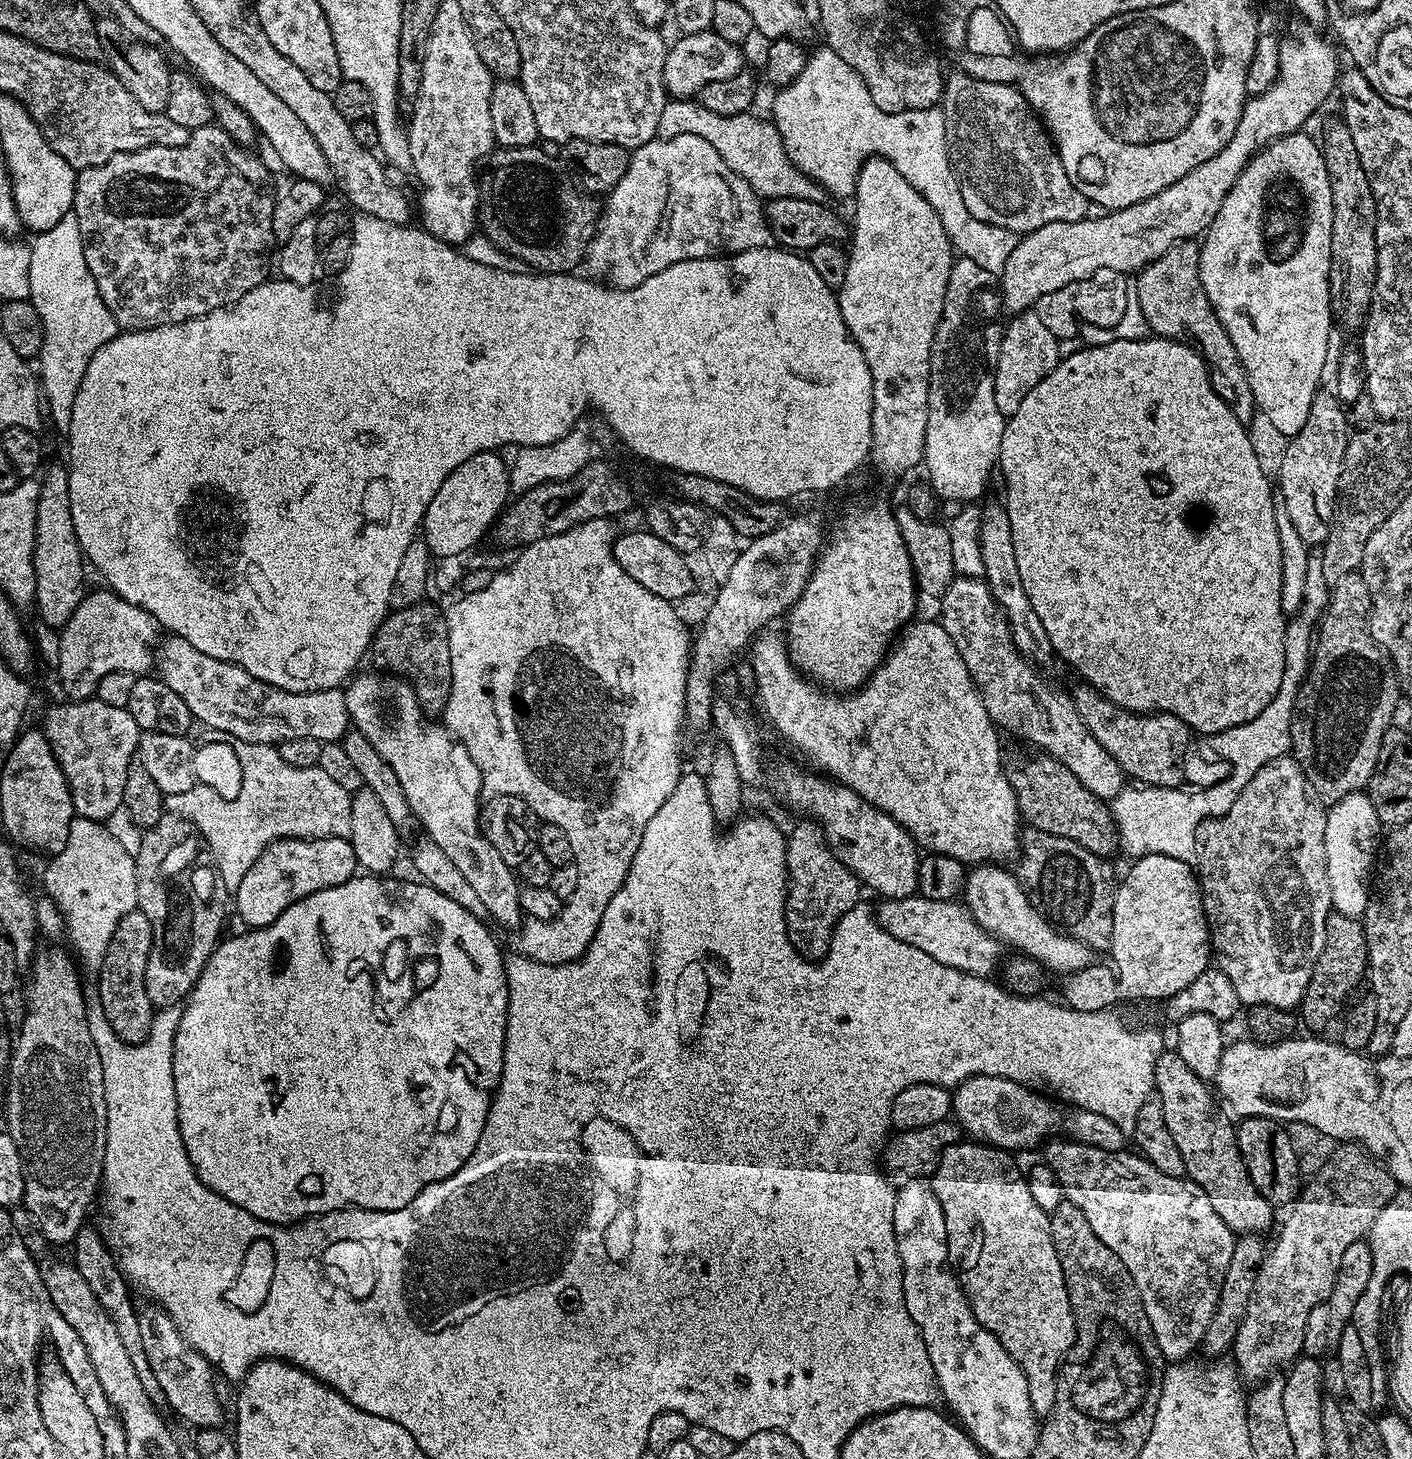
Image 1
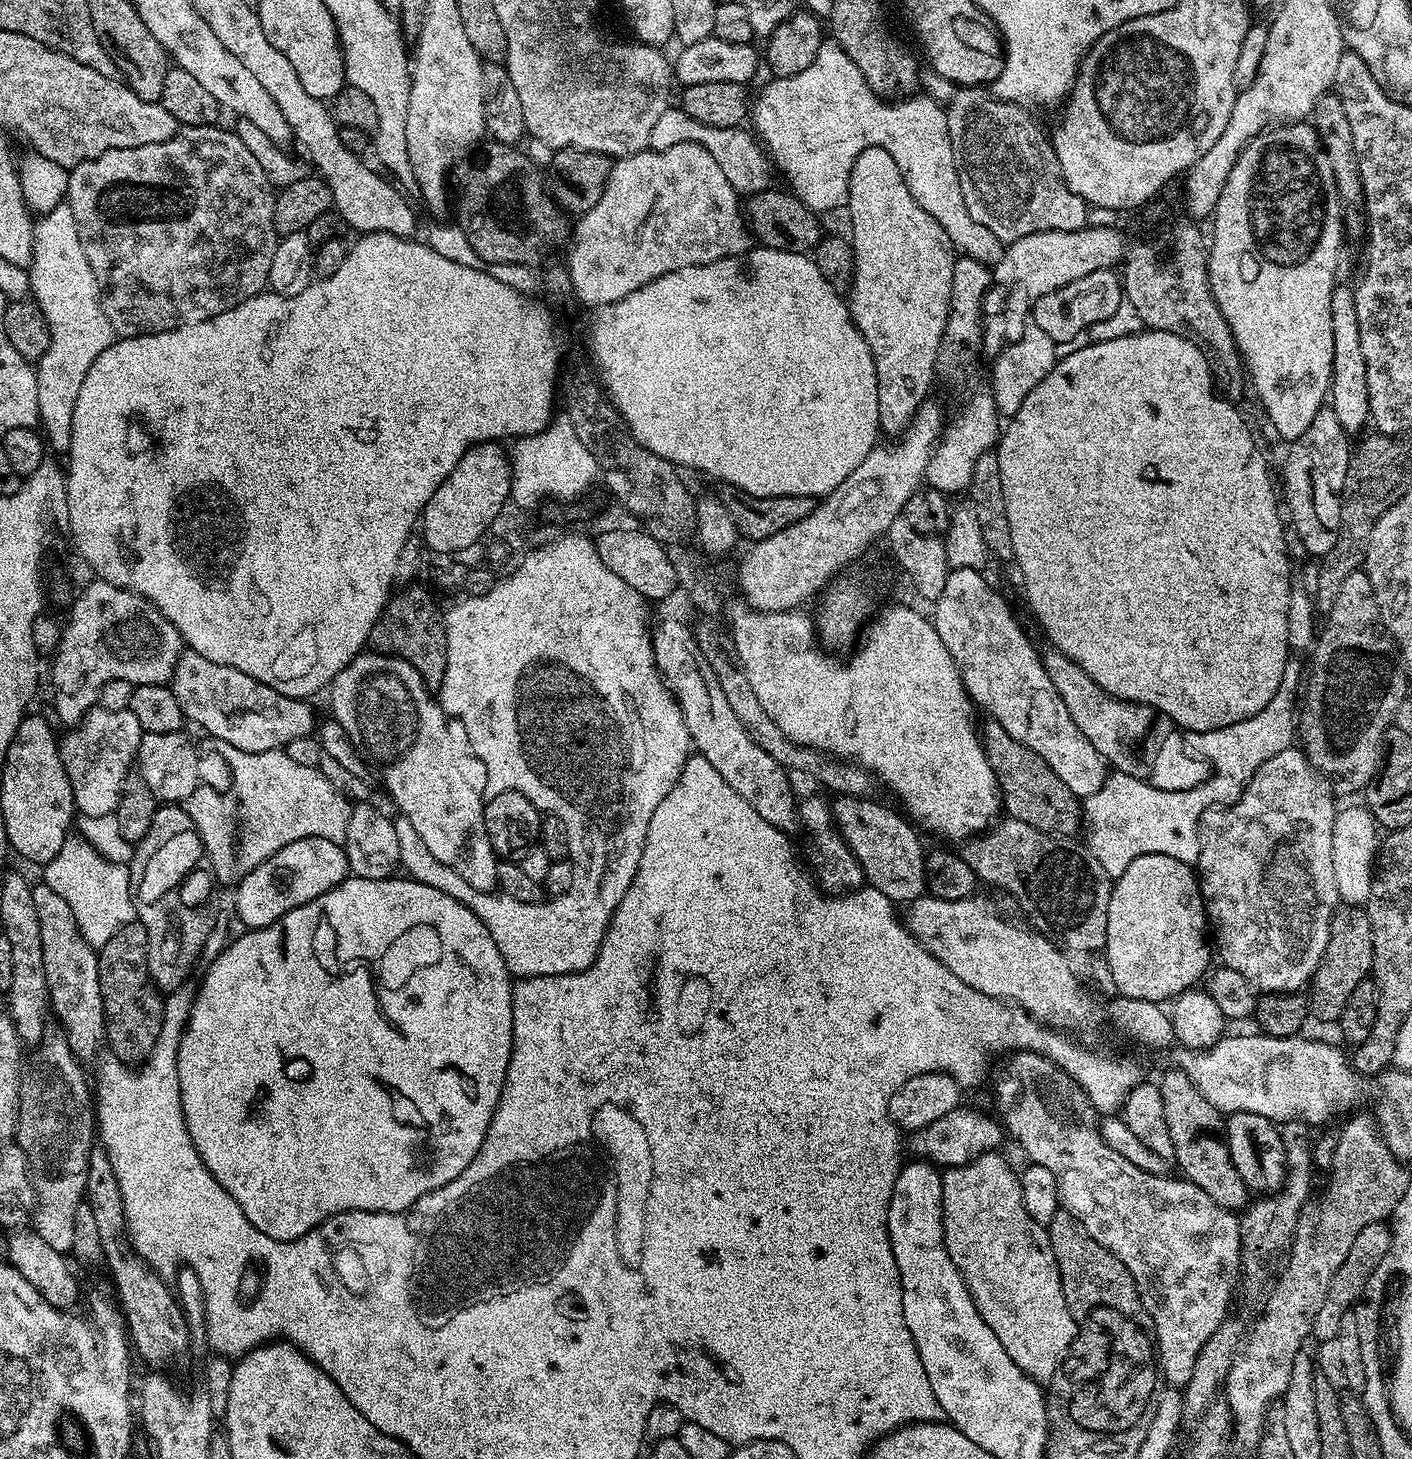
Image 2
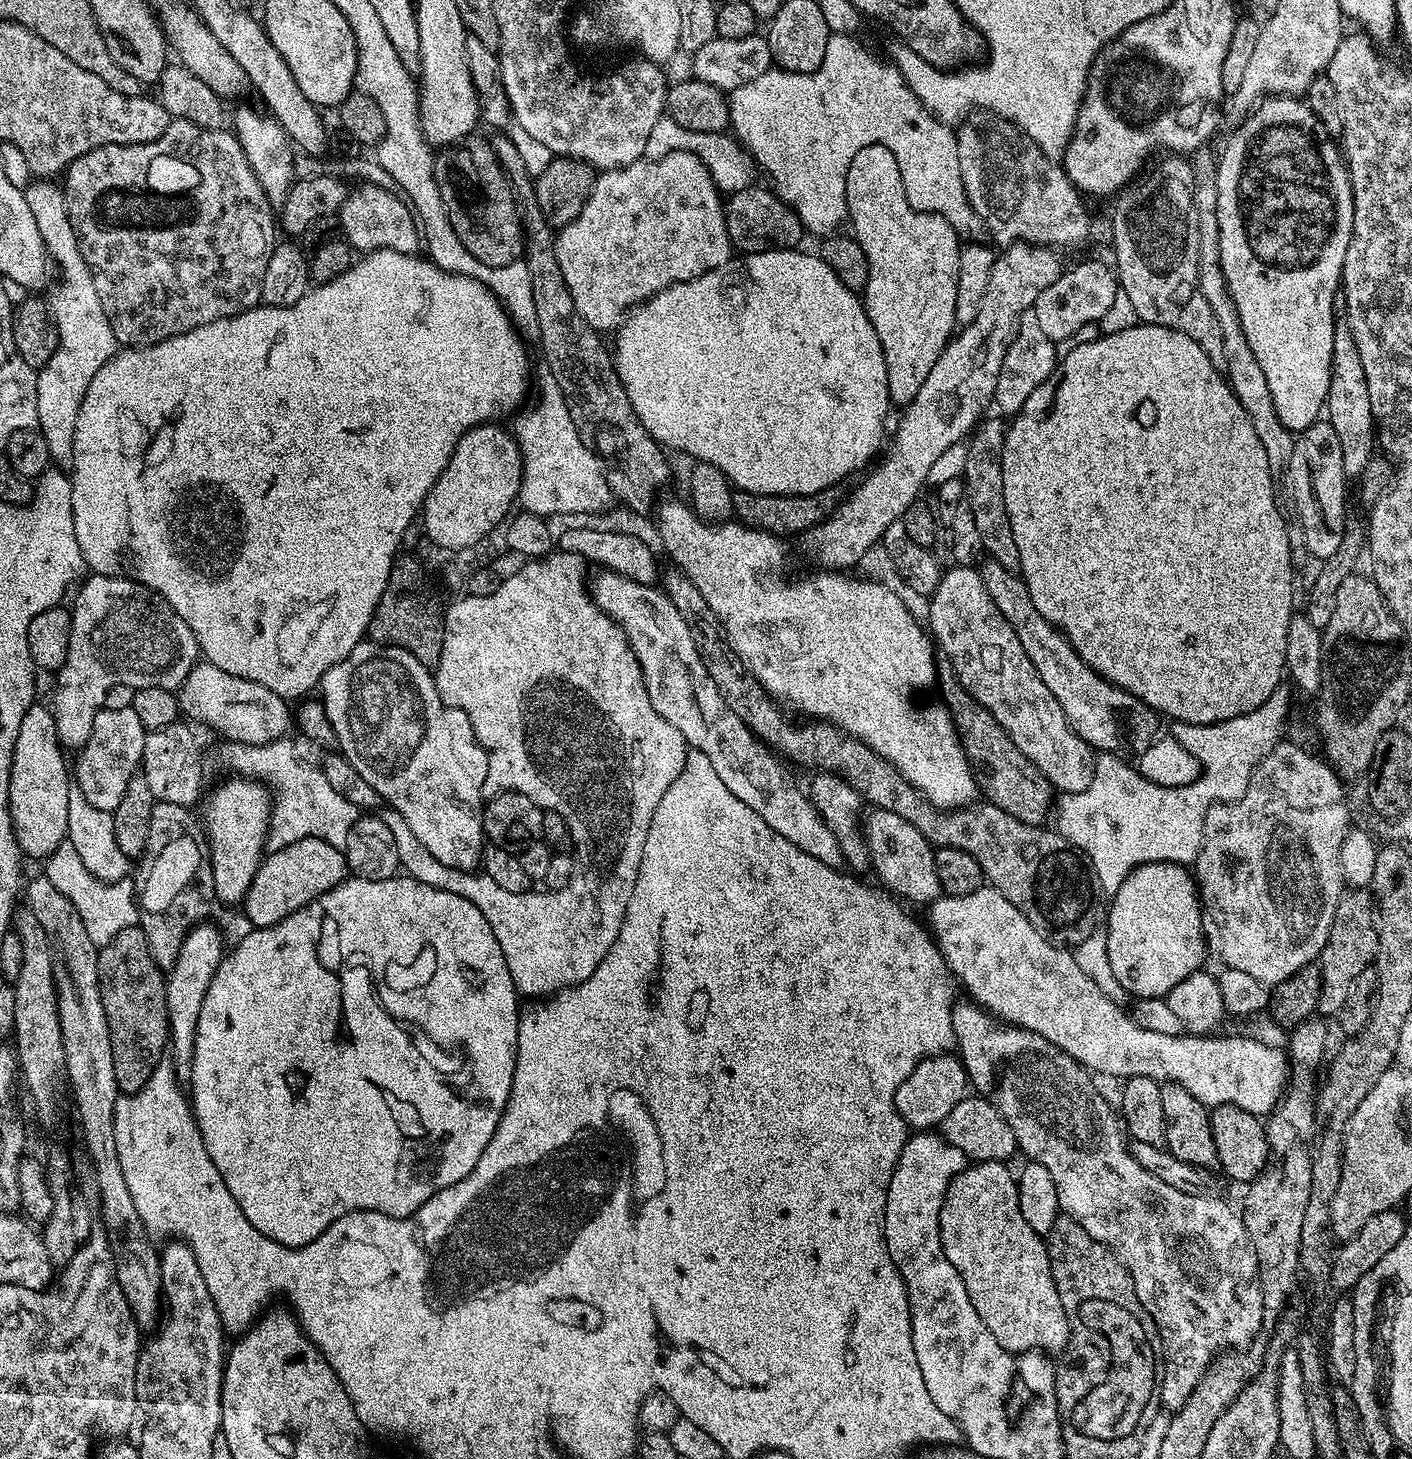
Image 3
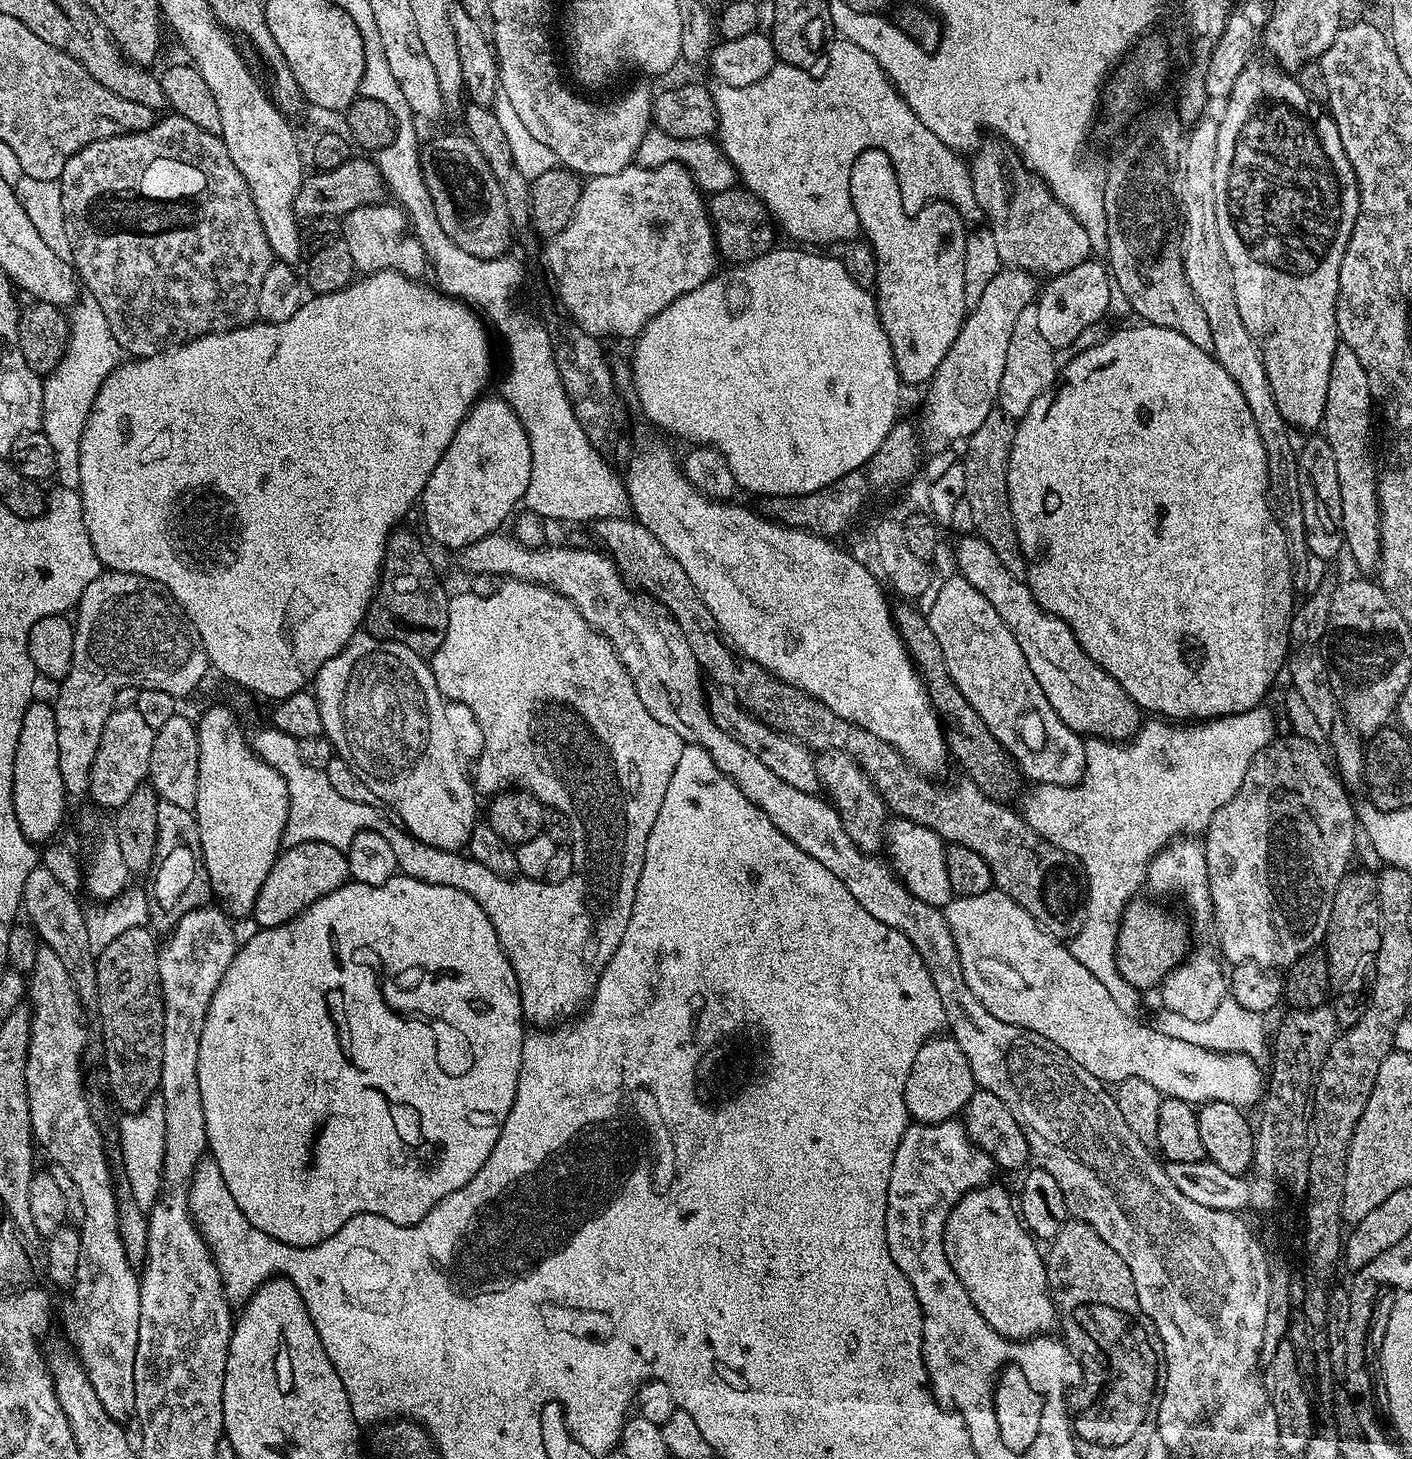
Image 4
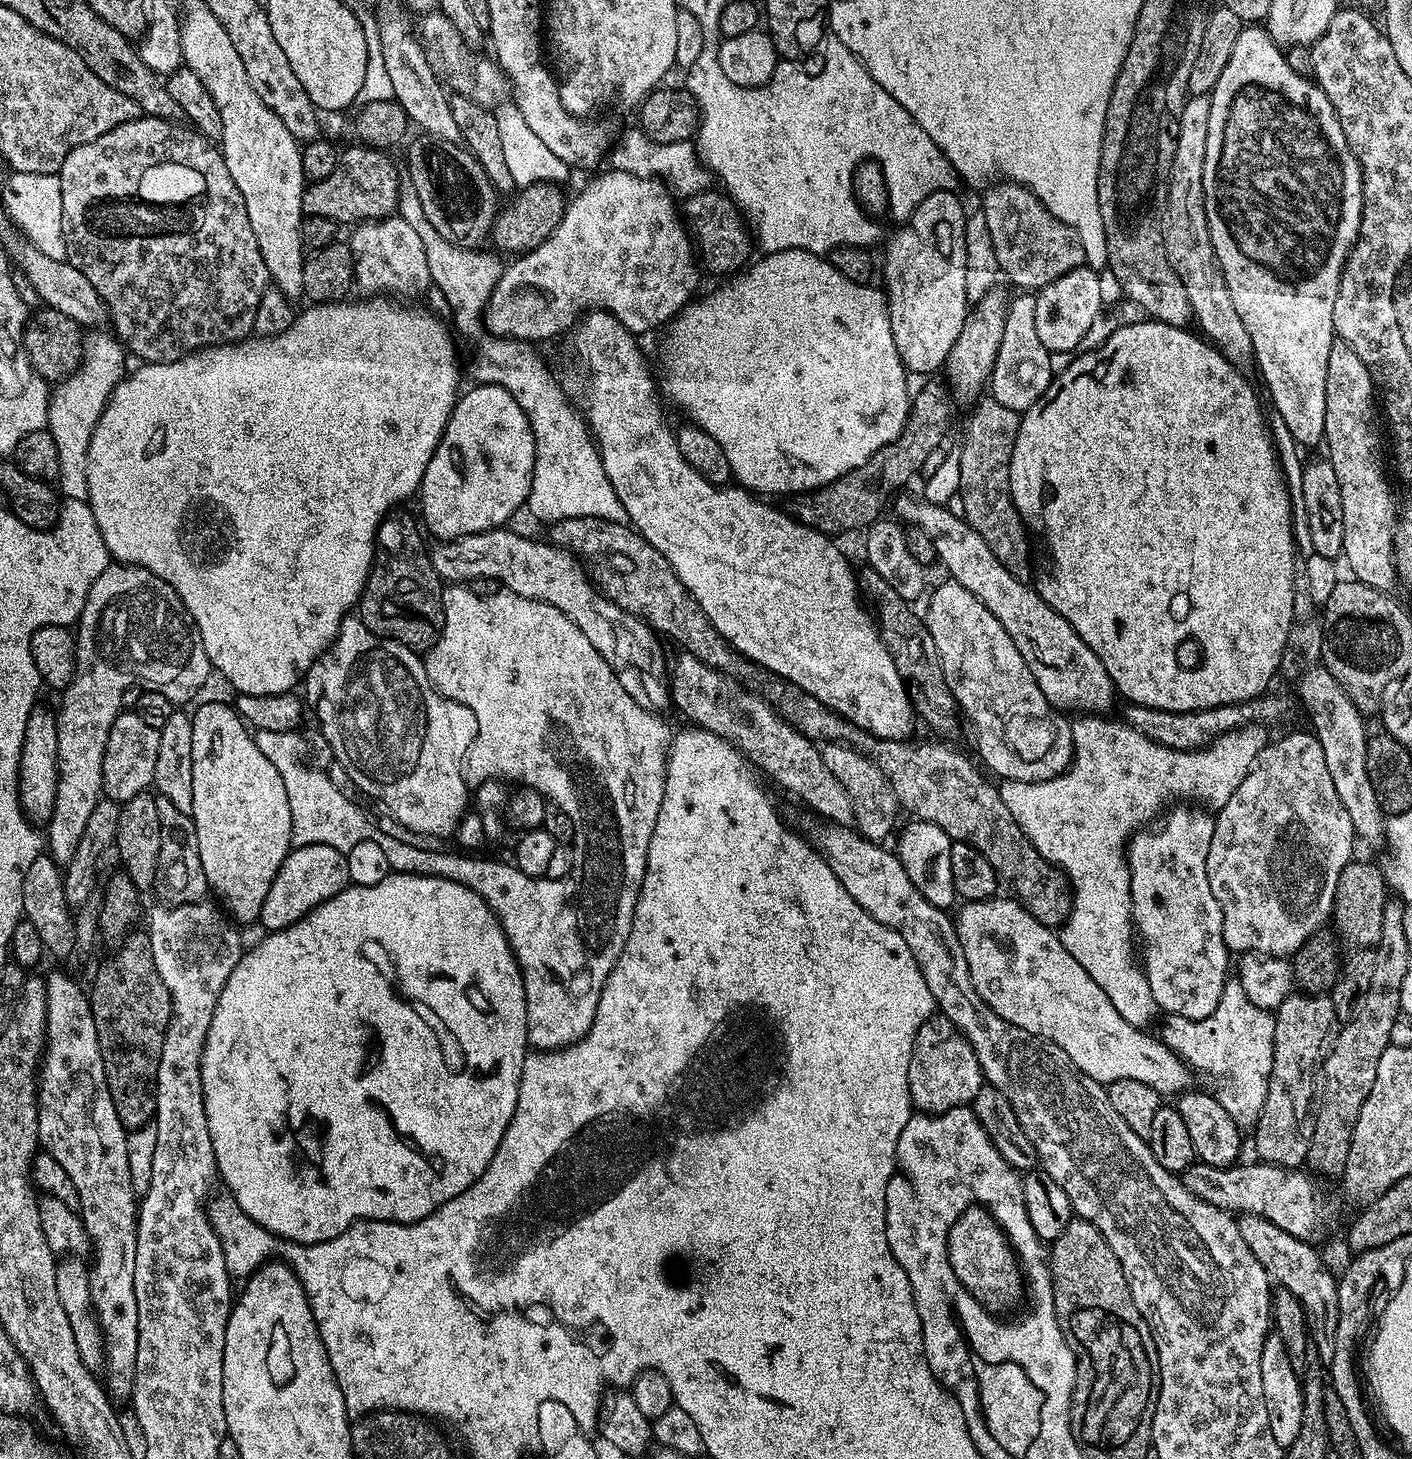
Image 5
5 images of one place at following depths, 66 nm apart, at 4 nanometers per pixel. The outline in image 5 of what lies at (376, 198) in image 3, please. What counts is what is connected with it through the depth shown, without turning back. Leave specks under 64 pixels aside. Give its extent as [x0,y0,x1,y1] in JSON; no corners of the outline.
[351,214,433,298]

